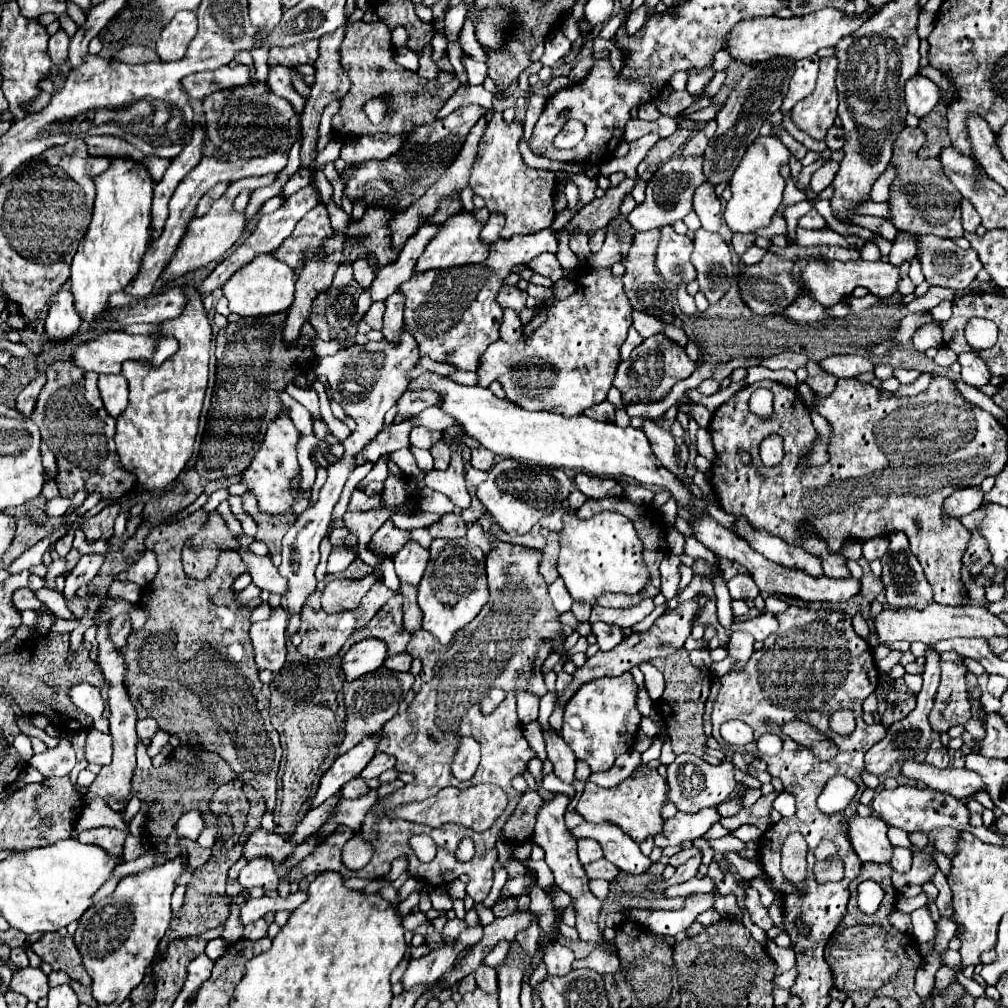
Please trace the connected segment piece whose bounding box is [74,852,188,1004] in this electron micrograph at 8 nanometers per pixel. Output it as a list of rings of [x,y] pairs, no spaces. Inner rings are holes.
[[[184,852],[166,858],[162,864],[122,878],[116,890],[94,906],[96,912],[86,910],[78,920],[74,942],[80,950],[82,964],[92,978],[92,994],[100,1004],[124,1002],[130,990],[142,982],[148,966],[156,958],[158,942],[172,920],[170,896],[178,886],[178,878],[186,872]]]

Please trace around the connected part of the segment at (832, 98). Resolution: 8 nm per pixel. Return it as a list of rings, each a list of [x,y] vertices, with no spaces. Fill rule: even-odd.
[[[822,58],[820,60],[820,72],[818,72],[818,84],[816,84],[814,92],[806,100],[800,100],[792,108],[792,122],[794,122],[794,126],[800,128],[802,132],[806,132],[814,140],[824,140],[826,138],[826,132],[832,128],[834,118],[838,114],[836,112],[838,110],[836,74],[838,74],[838,60],[836,58]]]

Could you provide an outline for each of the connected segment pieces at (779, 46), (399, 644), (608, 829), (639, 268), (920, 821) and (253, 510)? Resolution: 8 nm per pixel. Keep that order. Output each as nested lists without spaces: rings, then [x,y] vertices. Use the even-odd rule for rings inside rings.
[[[870,6],[860,18],[848,18],[848,14],[840,14],[840,10],[818,10],[814,14],[808,16],[794,16],[794,18],[754,18],[754,20],[744,20],[740,22],[732,34],[728,36],[728,52],[742,62],[764,62],[768,58],[776,58],[776,56],[786,56],[786,58],[810,58],[814,56],[820,48],[828,48],[828,46],[836,46],[836,42],[840,42],[842,38],[846,38],[848,34],[854,34],[868,18],[870,14],[874,14],[876,10],[880,10],[880,6]]]
[[[400,594],[392,596],[364,628],[356,630],[346,642],[346,646],[360,642],[364,638],[384,640],[388,644],[388,654],[398,654],[406,650],[410,634],[402,626],[402,596]]]
[[[582,822],[572,830],[572,836],[594,838],[596,842],[600,842],[604,858],[628,874],[644,874],[644,870],[652,864],[650,858],[640,852],[638,844],[632,842],[628,834],[624,834],[618,826],[612,826],[610,822],[602,822],[600,826]]]
[[[660,228],[648,230],[648,232],[636,232],[634,238],[632,238],[632,248],[624,256],[624,260],[622,260],[622,264],[626,266],[626,274],[622,276],[622,282],[624,282],[624,292],[626,292],[628,300],[632,302],[632,306],[636,310],[648,312],[648,314],[652,314],[656,318],[660,314],[664,314],[664,312],[668,312],[668,310],[674,308],[674,304],[672,304],[672,292],[664,286],[660,274],[654,268],[658,240],[660,240]]]
[[[898,786],[894,790],[880,790],[872,800],[872,810],[888,824],[906,832],[932,832],[936,828],[950,826],[958,832],[970,832],[983,842],[1004,846],[1001,838],[986,827],[970,826],[970,810],[952,794],[944,794],[932,788],[916,788],[916,786]]]
[[[246,492],[242,496],[242,506],[244,510],[254,518],[254,522],[258,524],[258,534],[256,534],[256,540],[264,542],[270,550],[270,554],[280,554],[280,542],[284,538],[284,534],[288,532],[288,528],[292,526],[292,522],[296,520],[292,510],[286,512],[286,514],[280,514],[280,516],[270,516],[270,514],[264,514],[258,510],[256,506],[256,498],[252,498],[250,492]]]

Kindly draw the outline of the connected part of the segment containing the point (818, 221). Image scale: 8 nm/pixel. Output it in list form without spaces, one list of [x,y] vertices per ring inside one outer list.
[[[812,208],[806,216],[802,216],[800,220],[798,220],[798,226],[802,226],[802,228],[822,228],[826,222],[824,222],[824,218]]]

